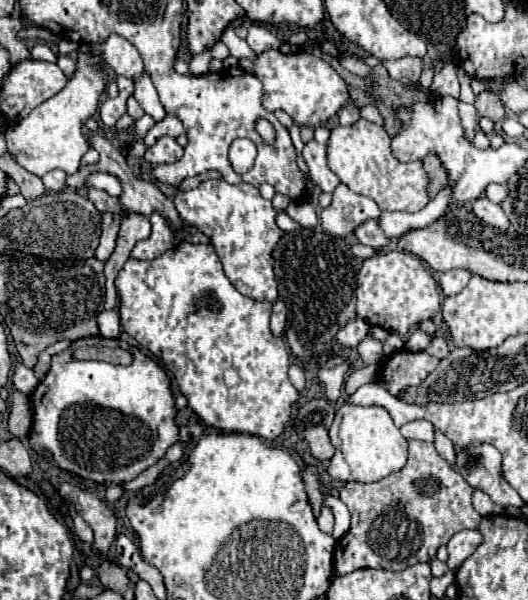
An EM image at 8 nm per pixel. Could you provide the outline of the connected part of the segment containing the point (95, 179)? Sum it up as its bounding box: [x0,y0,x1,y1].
[85,171,121,197]

